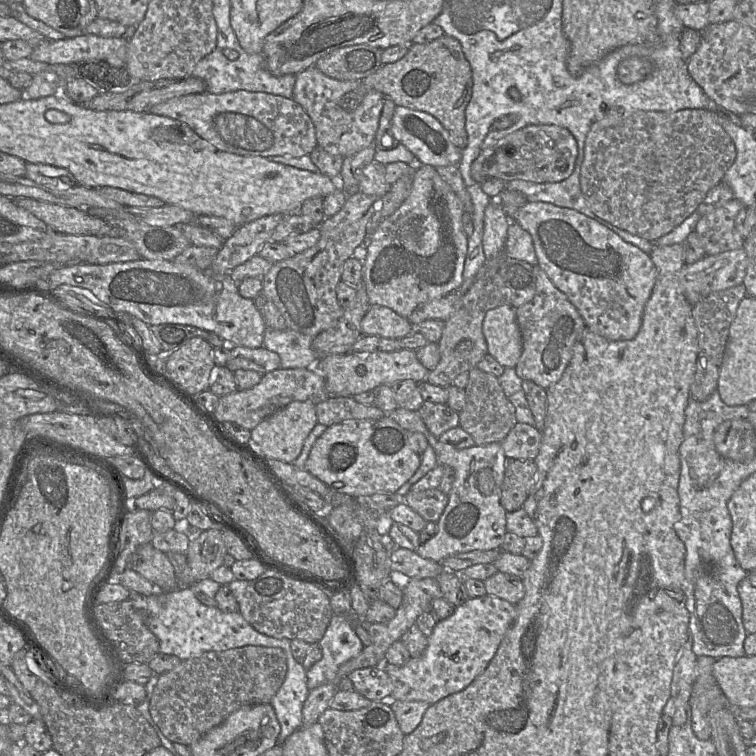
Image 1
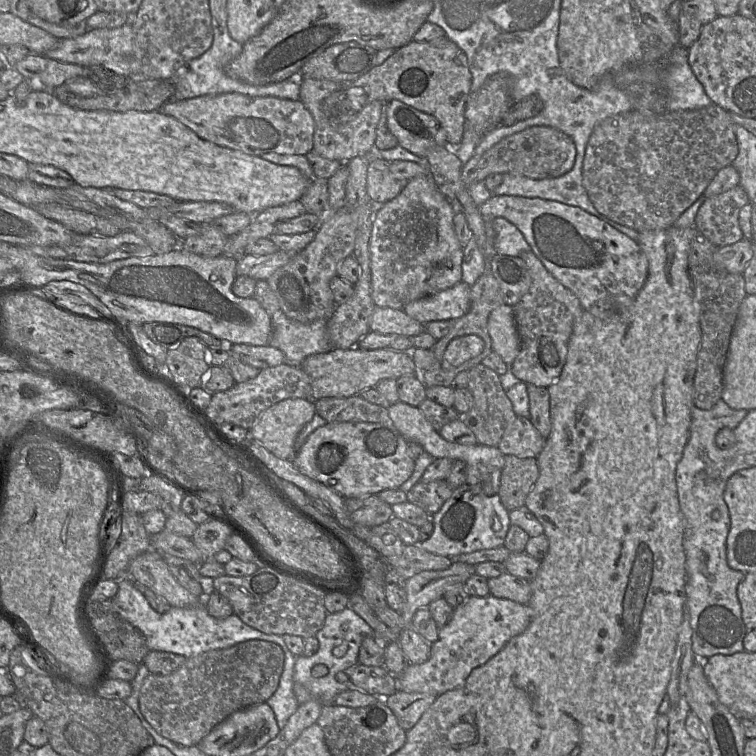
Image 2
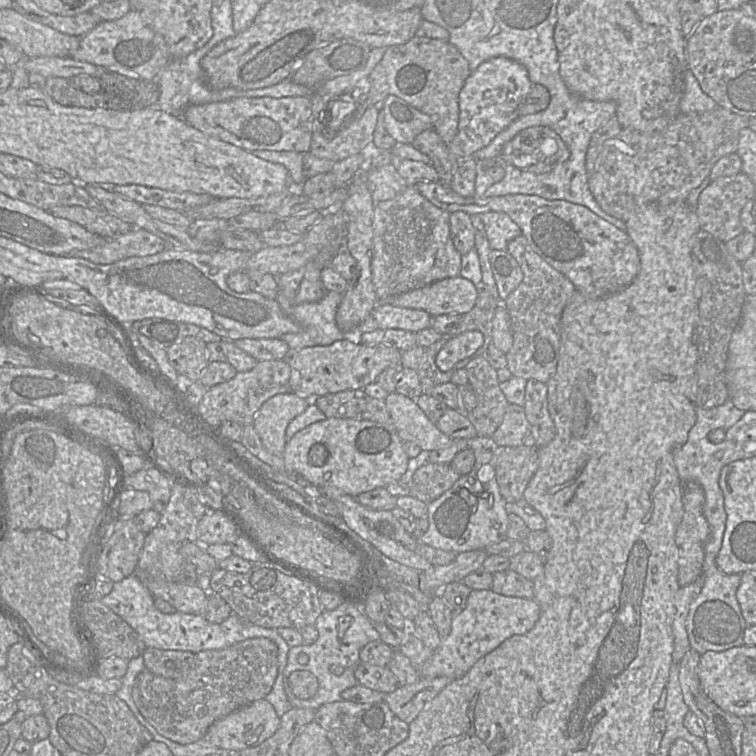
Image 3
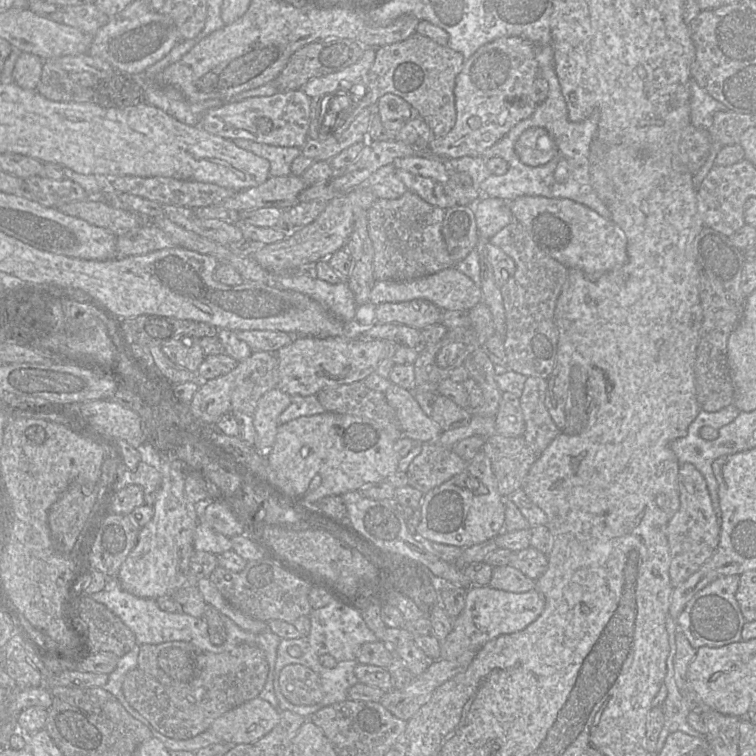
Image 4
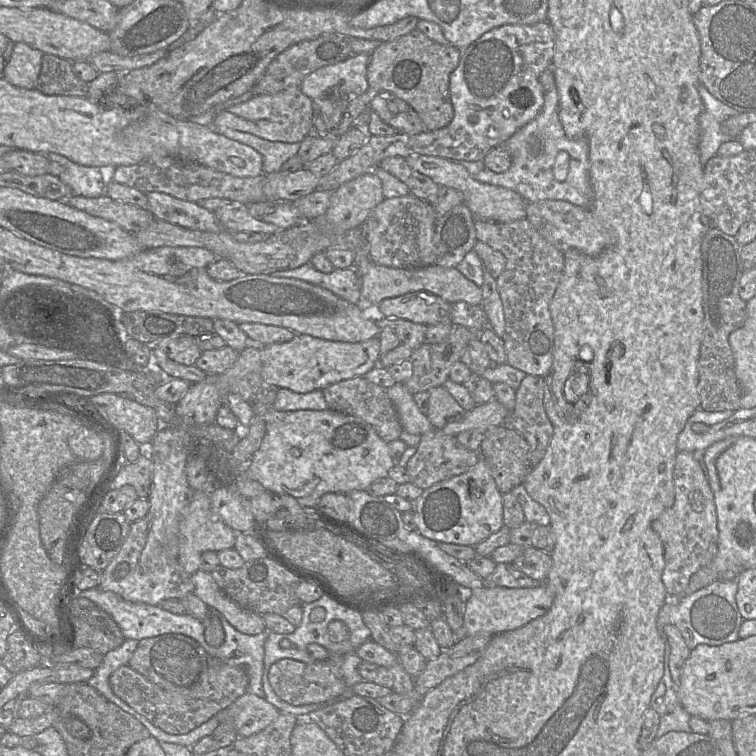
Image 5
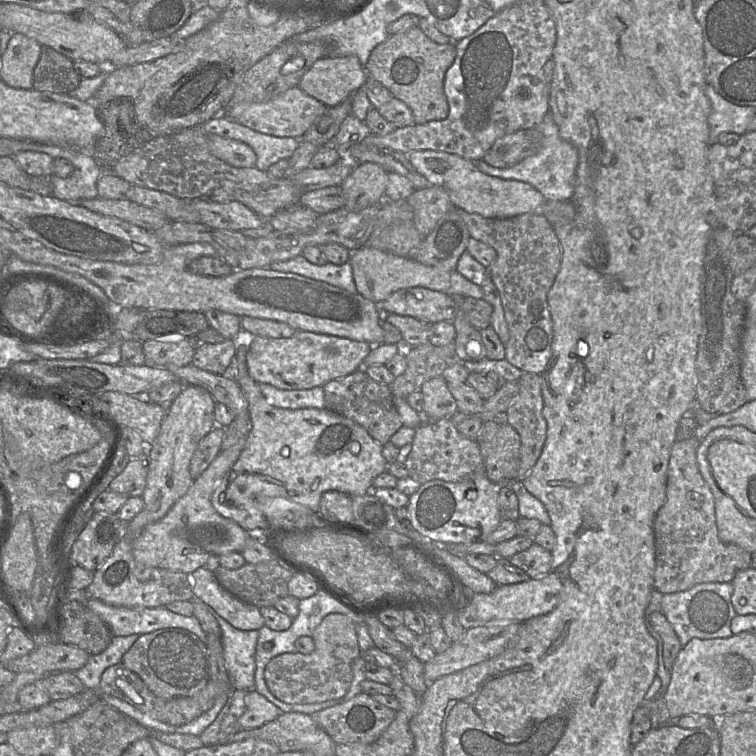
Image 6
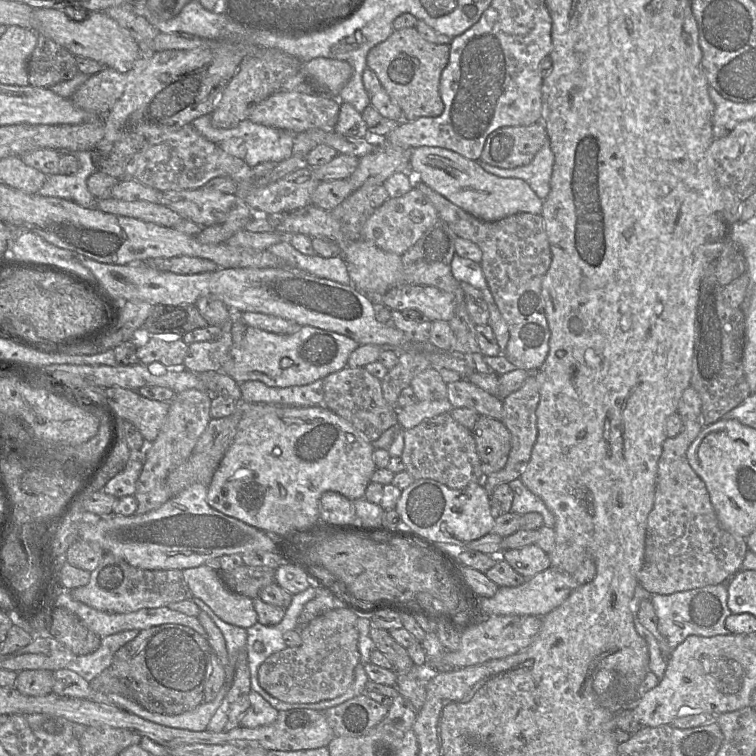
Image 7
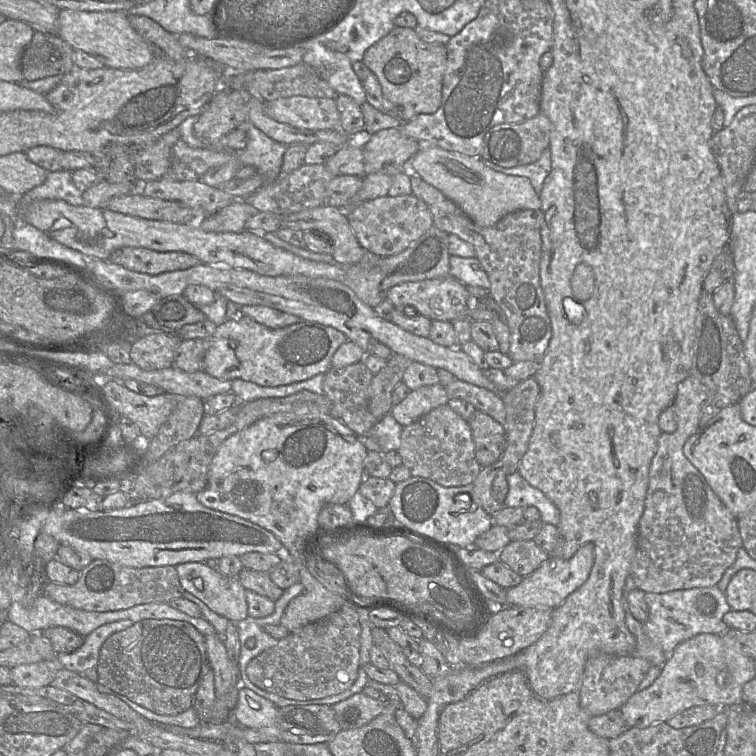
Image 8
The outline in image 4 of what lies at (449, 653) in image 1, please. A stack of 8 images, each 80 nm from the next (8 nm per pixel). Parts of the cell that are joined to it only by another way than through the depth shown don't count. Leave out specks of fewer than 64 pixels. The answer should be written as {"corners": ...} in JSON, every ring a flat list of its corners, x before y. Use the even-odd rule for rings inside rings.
{"corners":[[486,586,467,589,465,607,453,619,453,629,441,642,439,659,453,660,466,651,478,651,488,641,502,635,525,629,543,612,545,600,534,588,528,592,515,593]]}

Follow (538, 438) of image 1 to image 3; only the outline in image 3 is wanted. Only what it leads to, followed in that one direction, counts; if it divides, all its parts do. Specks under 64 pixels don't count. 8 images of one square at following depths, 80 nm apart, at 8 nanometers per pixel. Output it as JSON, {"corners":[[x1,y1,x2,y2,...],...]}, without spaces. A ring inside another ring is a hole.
{"corners":[[509,403,501,425,492,435,495,446,535,446,532,427,524,408]]}

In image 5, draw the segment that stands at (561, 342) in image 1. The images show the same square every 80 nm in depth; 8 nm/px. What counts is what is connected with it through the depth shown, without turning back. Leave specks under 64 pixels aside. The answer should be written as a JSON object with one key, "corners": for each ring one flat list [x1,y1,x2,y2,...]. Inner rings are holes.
{"corners":[[475,217,477,240,500,251,506,259,505,269,496,279,502,300,505,318,503,335,506,363,526,374,544,378,550,371,554,353,554,326,551,318,550,303,564,271,564,251,549,243,525,217,507,223]]}

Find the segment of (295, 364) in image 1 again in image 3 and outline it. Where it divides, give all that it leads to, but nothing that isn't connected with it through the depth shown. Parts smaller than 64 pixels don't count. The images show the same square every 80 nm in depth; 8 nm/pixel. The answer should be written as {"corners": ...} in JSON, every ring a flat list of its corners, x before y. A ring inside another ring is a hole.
{"corners":[[278,289,276,300,279,302,283,313,301,327,299,332,286,333,280,338,288,344,290,353,297,352,305,347,327,346,346,337,345,333,338,328,336,323,336,312,342,299,343,294,334,291,326,291,324,297,317,302,295,304,290,302,285,295,279,293]]}

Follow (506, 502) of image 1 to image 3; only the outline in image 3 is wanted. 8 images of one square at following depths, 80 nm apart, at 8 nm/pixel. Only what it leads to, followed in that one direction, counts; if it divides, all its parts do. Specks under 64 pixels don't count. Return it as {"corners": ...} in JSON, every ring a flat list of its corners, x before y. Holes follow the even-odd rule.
{"corners":[[495,446,496,479,499,491,507,503,520,500,539,465,535,446]]}

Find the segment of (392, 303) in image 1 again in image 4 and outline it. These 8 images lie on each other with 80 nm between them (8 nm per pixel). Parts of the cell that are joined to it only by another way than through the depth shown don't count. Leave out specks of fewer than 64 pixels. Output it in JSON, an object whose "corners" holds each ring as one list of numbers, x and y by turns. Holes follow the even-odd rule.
{"corners":[[407,190,397,199,376,199,368,210,376,281,407,281,454,267,442,235,445,210]]}

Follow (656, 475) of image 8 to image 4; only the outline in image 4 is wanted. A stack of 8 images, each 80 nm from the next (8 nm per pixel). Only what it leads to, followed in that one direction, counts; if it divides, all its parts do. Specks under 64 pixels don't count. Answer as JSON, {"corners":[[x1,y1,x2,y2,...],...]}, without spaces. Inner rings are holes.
{"corners":[[680,463,678,473,680,506,665,528,670,549,669,576,673,588,683,584,715,552,719,543,719,516,713,509,707,483,691,463]]}

